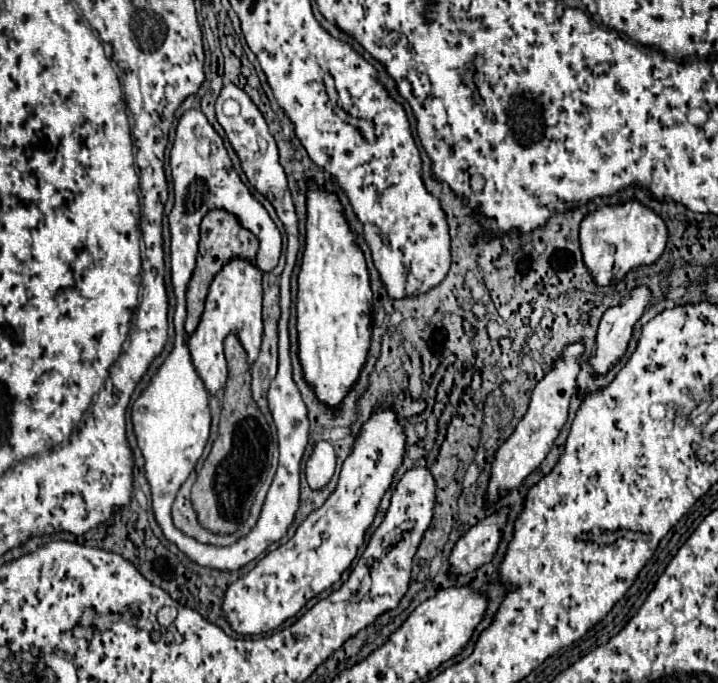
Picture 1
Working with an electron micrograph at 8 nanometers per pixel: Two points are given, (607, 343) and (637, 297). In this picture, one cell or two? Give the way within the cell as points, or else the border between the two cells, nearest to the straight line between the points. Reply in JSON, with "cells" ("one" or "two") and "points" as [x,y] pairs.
{"cells":"one","points":[[626,319]]}

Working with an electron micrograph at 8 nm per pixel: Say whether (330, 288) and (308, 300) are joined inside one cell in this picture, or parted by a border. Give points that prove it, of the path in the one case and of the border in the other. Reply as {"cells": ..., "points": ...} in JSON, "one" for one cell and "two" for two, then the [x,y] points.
{"cells":"one","points":[[317,291]]}

